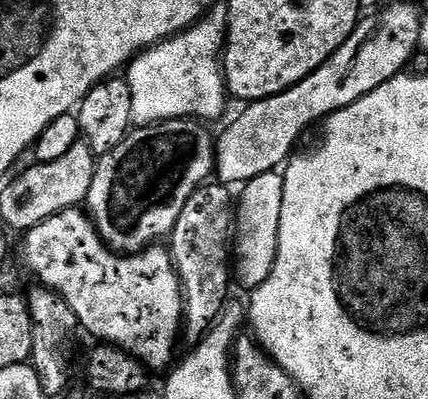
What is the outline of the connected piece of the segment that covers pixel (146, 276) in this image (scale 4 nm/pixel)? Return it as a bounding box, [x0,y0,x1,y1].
[22,208,184,372]

